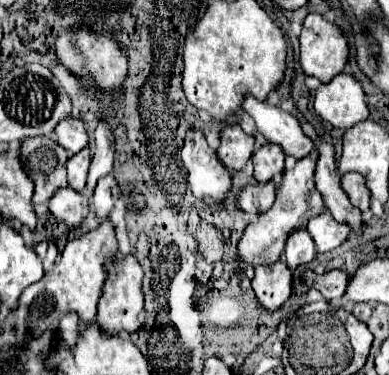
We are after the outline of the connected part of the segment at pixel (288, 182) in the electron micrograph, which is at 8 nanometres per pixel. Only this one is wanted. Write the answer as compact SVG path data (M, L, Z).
M313 149L307 157L299 159L297 165L291 171L283 173L283 183L279 185L275 205L259 215L257 223L249 223L239 245L237 245L237 259L239 259L239 271L245 273L247 269L253 269L257 265L273 265L281 259L281 253L285 249L285 241L295 233L305 229L307 221L311 217L317 217L327 211L327 205L321 197L321 193L315 187L315 163L319 159L319 153Z

